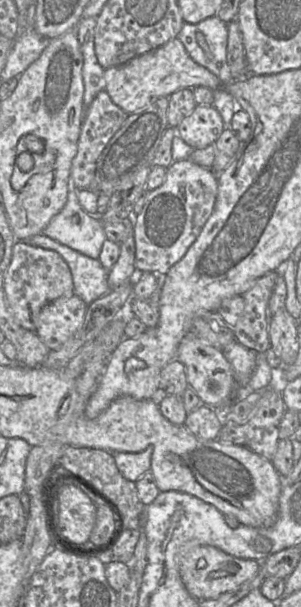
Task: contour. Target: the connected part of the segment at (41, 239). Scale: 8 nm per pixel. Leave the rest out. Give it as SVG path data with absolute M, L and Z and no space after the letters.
M43 234L32 236L28 239L28 243L54 250L62 256L71 270L74 294L88 306L110 291L109 271L102 266L99 259L81 254Z

